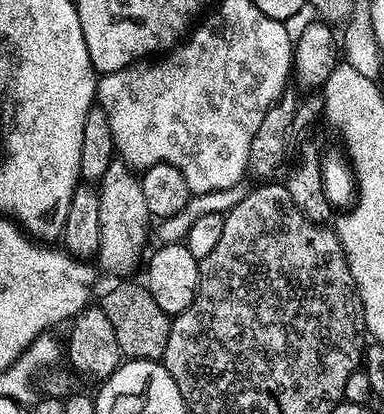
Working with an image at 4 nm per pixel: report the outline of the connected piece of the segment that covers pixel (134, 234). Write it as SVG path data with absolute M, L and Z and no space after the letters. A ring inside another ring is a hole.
M113 158L110 169L106 169L106 173L98 184L98 190L102 213L102 237L98 252L99 270L109 271L112 275L120 275L116 277L131 276L128 274L139 263L141 266L145 258L144 246L148 243L148 223L150 224L146 200L142 194L140 175L123 158Z

